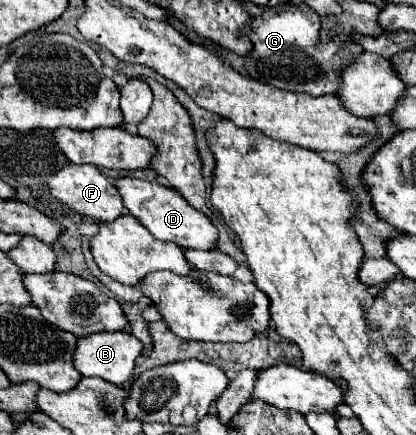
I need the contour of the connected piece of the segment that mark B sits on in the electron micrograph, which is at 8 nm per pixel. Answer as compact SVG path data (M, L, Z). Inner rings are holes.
M115 331L115 333L93 333L79 339L79 349L75 349L75 367L85 377L101 377L113 385L125 385L131 381L135 371L135 359L141 355L143 343L137 341L131 333Z

